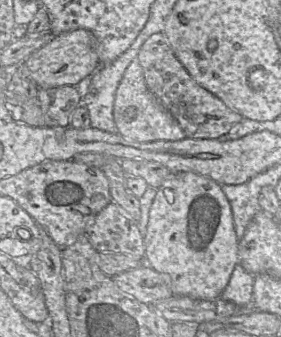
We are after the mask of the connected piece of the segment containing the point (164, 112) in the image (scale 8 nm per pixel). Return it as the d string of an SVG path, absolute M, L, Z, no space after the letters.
M136 59L125 70L123 78L117 88L113 117L118 134L128 141L137 143L157 141L175 142L187 138L176 119L148 89L143 69Z

